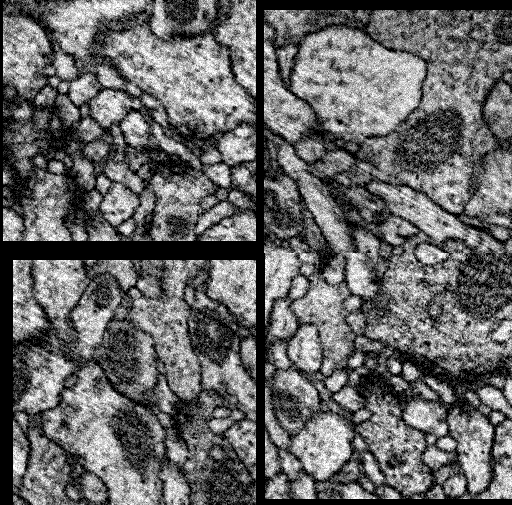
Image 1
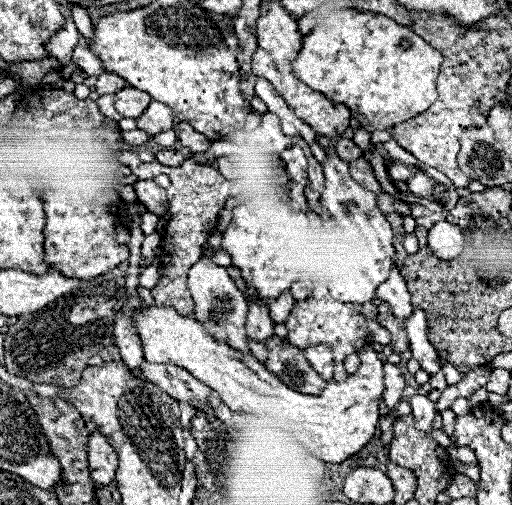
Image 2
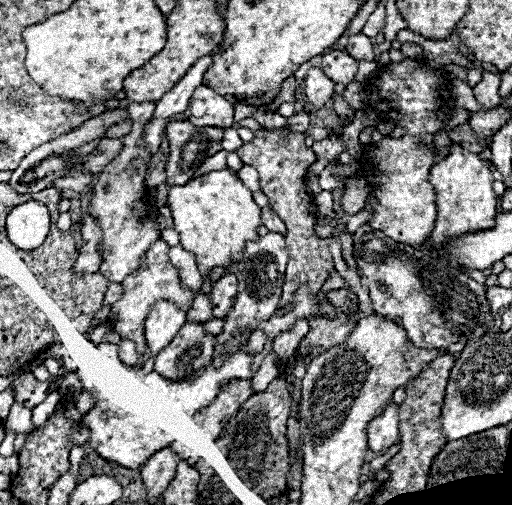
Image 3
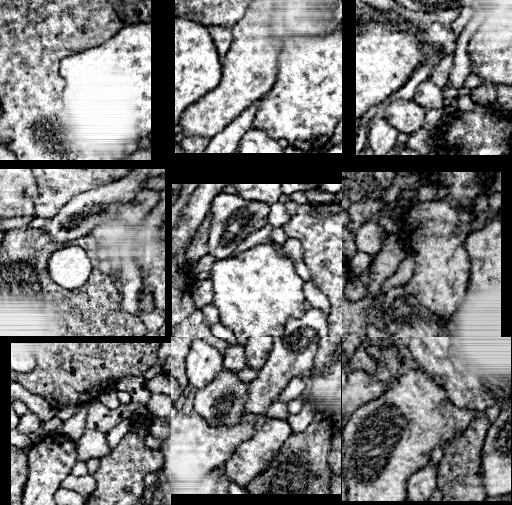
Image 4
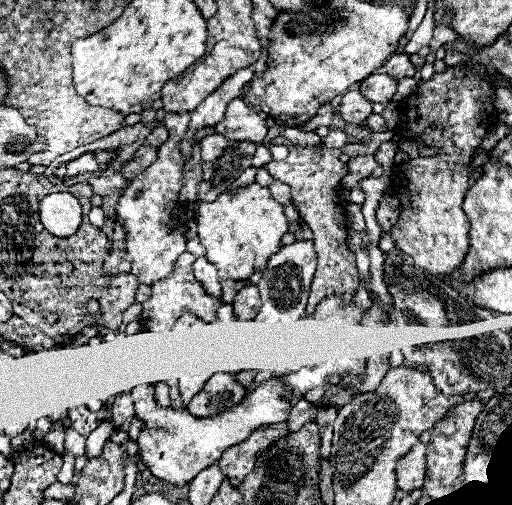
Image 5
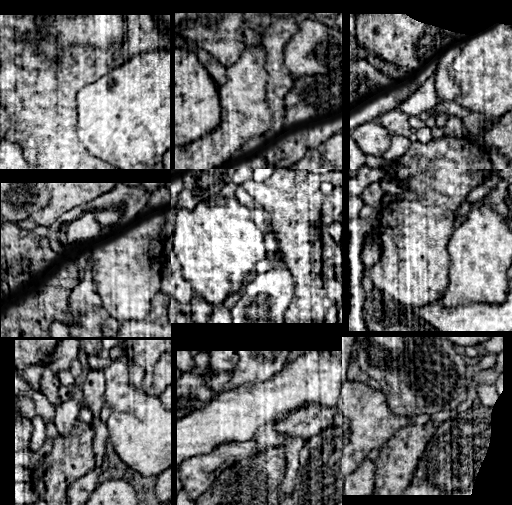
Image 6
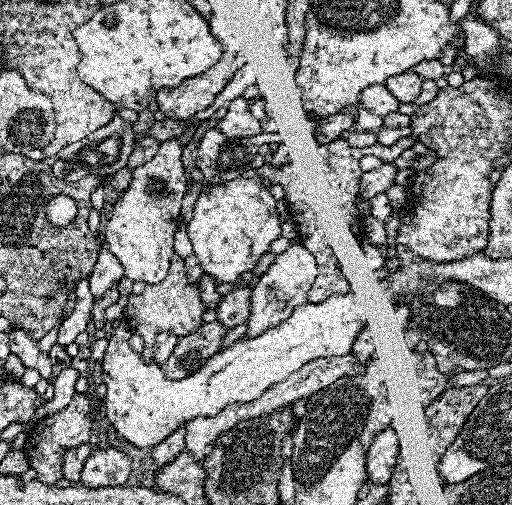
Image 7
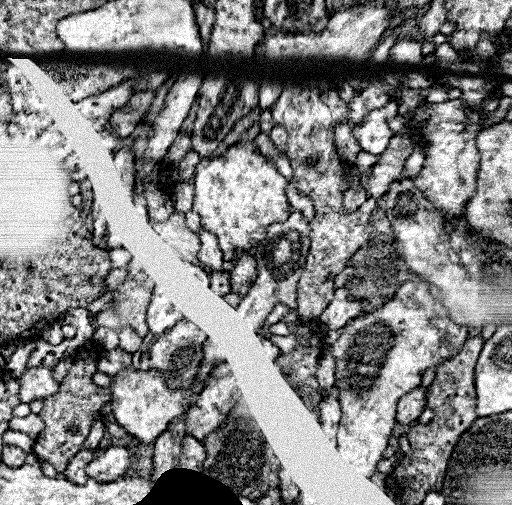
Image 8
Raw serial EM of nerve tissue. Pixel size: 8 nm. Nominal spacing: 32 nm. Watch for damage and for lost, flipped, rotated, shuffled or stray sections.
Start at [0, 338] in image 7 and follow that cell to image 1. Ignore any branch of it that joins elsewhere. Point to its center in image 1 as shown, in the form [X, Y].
[489, 396]

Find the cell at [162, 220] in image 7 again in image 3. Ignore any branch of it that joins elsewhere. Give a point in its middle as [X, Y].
[120, 199]

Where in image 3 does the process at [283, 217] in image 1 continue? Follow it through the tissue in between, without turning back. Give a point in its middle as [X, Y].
[190, 147]

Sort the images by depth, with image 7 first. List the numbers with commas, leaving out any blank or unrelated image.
7, 2, 6, 5, 3, 4, 8, 1

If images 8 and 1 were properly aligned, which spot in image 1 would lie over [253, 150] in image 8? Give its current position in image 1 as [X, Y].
[233, 212]

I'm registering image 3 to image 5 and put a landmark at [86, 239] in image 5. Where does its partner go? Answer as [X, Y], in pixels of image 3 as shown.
[52, 247]

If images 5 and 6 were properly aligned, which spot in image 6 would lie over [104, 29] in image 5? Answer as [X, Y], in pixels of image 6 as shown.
[112, 74]

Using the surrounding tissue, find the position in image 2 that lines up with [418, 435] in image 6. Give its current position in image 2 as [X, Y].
[45, 407]

